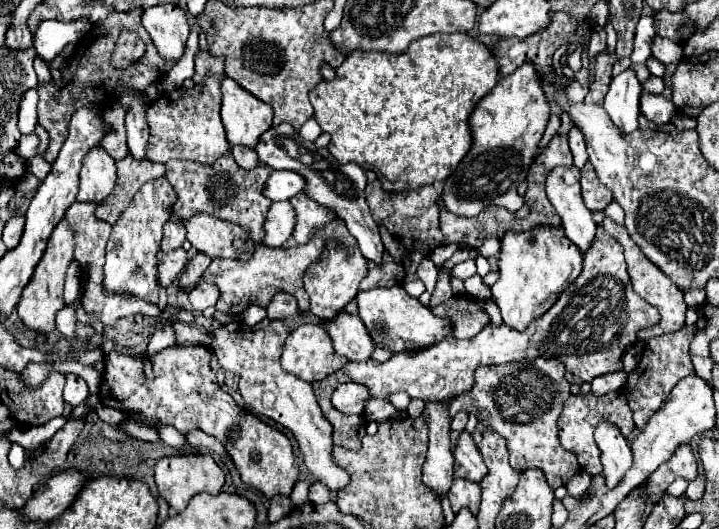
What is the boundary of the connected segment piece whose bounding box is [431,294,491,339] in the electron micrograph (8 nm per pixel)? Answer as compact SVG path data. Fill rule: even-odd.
M453 296L451 300L431 308L431 312L439 318L447 318L453 331L451 337L467 339L478 334L486 324L491 322L489 314L481 308L481 302L473 296Z

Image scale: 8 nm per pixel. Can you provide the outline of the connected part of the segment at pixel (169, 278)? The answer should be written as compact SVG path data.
M177 248L175 252L169 252L169 254L161 252L161 256L157 256L157 258L159 258L159 276L157 278L161 280L163 288L167 288L183 272L185 264L189 262L189 256L183 248Z

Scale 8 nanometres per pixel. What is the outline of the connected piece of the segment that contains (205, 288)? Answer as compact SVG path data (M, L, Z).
M201 282L193 292L189 292L189 302L197 312L203 312L209 306L215 306L217 300L219 300L219 288L215 288L215 284L209 284L209 282Z

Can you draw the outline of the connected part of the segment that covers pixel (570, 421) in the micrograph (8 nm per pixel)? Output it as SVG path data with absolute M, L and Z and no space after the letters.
M623 390L607 392L605 396L595 396L593 392L571 396L565 402L565 408L563 408L561 420L559 420L559 440L561 440L563 448L573 452L577 456L581 468L591 476L597 476L597 474L603 472L603 464L599 460L599 448L597 448L597 444L593 440L593 432L601 422L615 424L625 438L631 438L631 434L635 430L635 422L633 422L633 412L631 412L631 408L627 404L627 396L625 396Z

